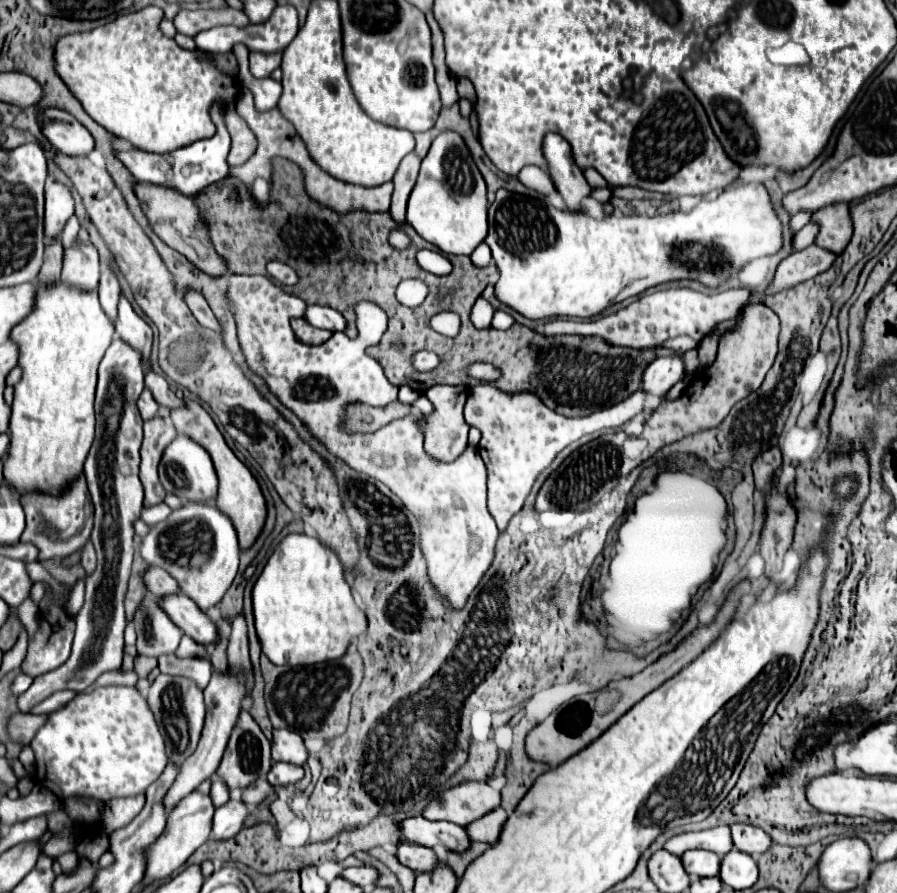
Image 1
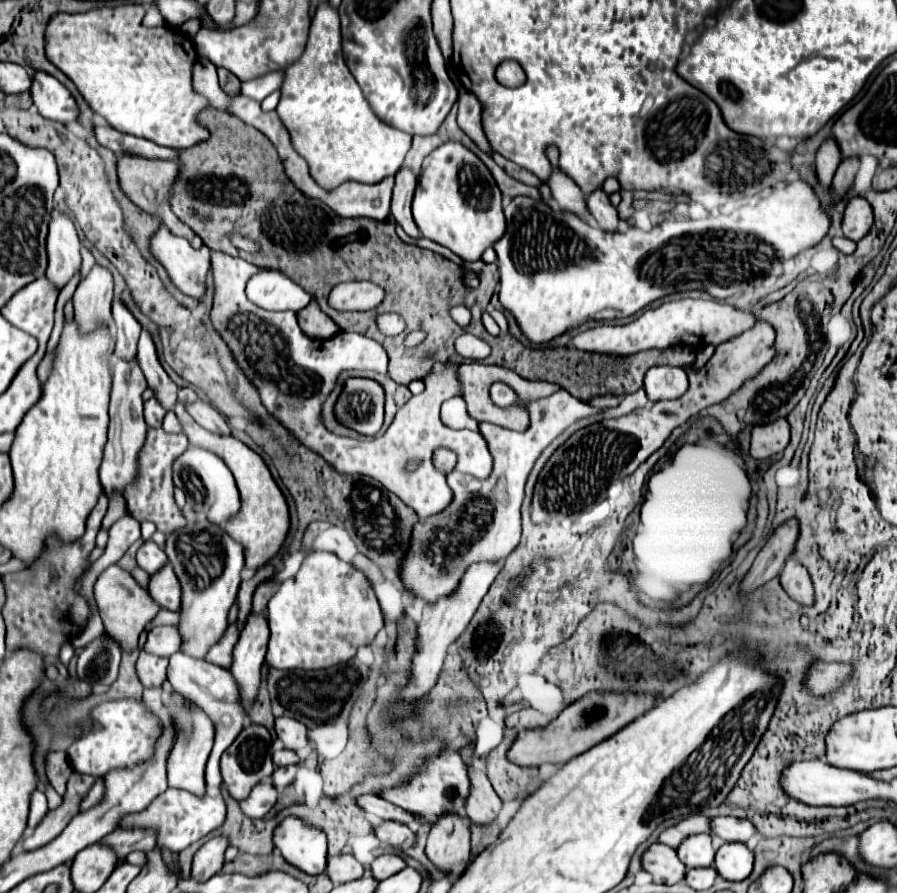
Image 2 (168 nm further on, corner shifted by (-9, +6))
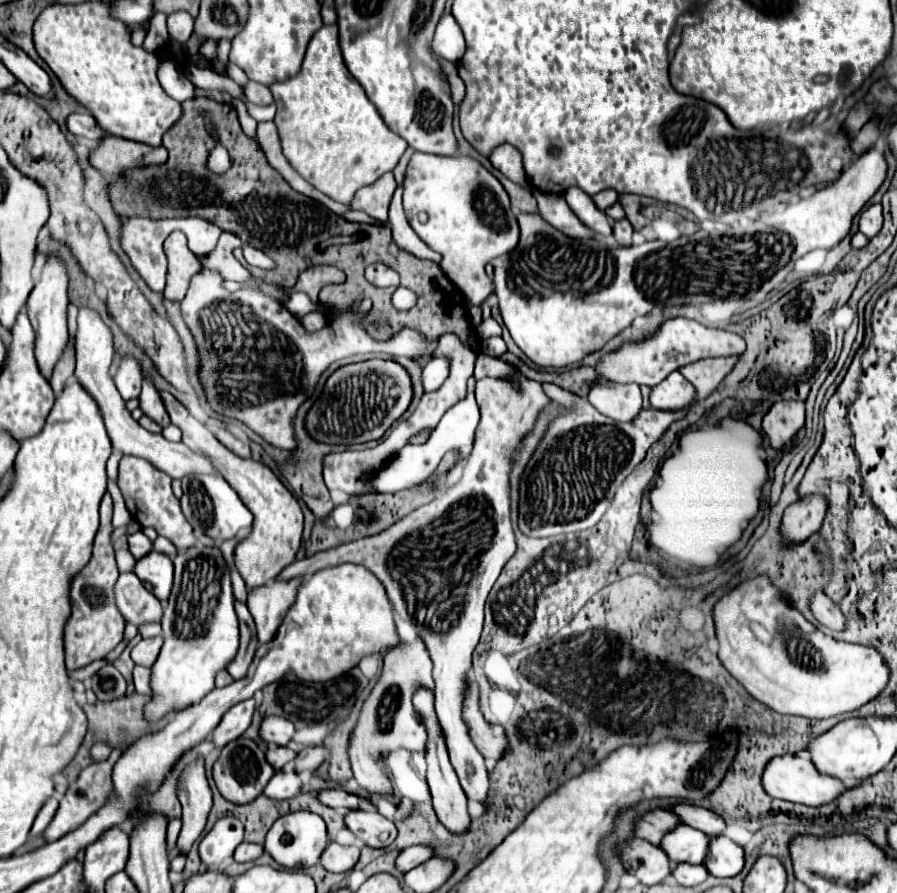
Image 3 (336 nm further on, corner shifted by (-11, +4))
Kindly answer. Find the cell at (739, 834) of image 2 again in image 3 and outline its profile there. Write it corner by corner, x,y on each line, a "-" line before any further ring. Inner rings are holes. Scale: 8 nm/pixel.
671,804
667,810
675,812
675,816
679,816
679,820
683,820
683,824
697,828
697,830
705,832
707,836
719,836
725,830
723,818
707,808
693,806
693,804

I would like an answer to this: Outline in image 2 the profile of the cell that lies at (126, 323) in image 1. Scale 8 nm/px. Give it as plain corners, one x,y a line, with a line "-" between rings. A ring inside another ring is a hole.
147,328
141,330
139,342
137,342
137,358
139,358
139,366
149,382
149,388
155,390
157,400
171,410
177,404
177,384
173,384
173,380
167,376
167,372
163,370
159,358
157,358
157,350
155,350
155,342
151,338
151,332

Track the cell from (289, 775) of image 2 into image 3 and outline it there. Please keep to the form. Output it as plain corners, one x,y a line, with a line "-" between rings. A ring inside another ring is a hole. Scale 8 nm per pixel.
309,746
305,750
301,750
295,758
295,770
297,772
315,772
323,762
325,762
325,756
327,756
327,748
325,746

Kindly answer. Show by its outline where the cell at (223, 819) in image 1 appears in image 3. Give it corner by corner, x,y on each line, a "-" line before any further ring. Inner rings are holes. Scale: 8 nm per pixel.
275,772
273,778
269,780
267,788
263,790
265,796
271,796
271,798
291,798
295,794
301,792
301,778
297,772

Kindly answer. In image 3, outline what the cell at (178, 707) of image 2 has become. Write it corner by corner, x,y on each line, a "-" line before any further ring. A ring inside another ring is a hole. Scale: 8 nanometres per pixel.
199,756
181,776
179,800
183,806
183,826
177,838
177,850
187,854
191,844
205,828
211,810
211,790
203,770
203,756

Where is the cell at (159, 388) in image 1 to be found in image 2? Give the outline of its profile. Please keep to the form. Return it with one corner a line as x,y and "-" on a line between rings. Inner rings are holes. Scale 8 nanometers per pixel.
195,400
195,402
189,402
189,404
183,404
185,410
195,418
197,424
201,424
203,428
211,430
211,432
217,432
217,434
229,434
229,426
225,422
225,416
219,414
209,402
203,402
203,400

